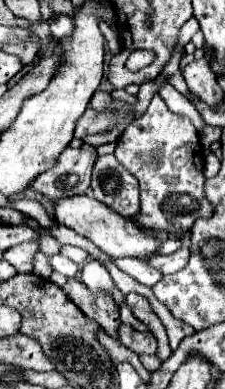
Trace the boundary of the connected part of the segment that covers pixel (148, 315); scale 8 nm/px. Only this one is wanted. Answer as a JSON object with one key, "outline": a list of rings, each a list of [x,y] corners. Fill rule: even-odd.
{"outline":[[[128,293],[126,295],[126,305],[132,309],[134,317],[140,319],[148,327],[148,331],[157,339],[158,350],[156,355],[162,361],[168,359],[172,350],[169,347],[166,329],[154,311],[152,311],[148,299],[142,297],[142,295],[138,295],[138,293]]]}

